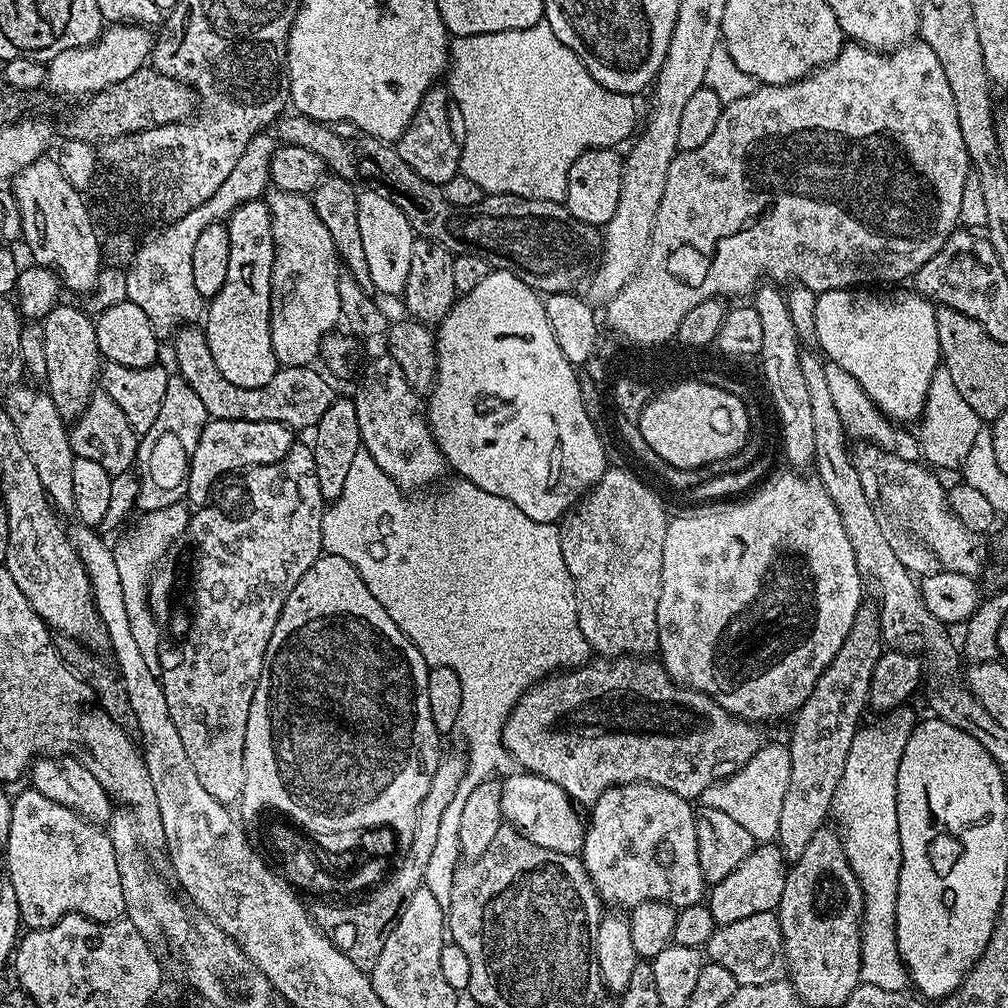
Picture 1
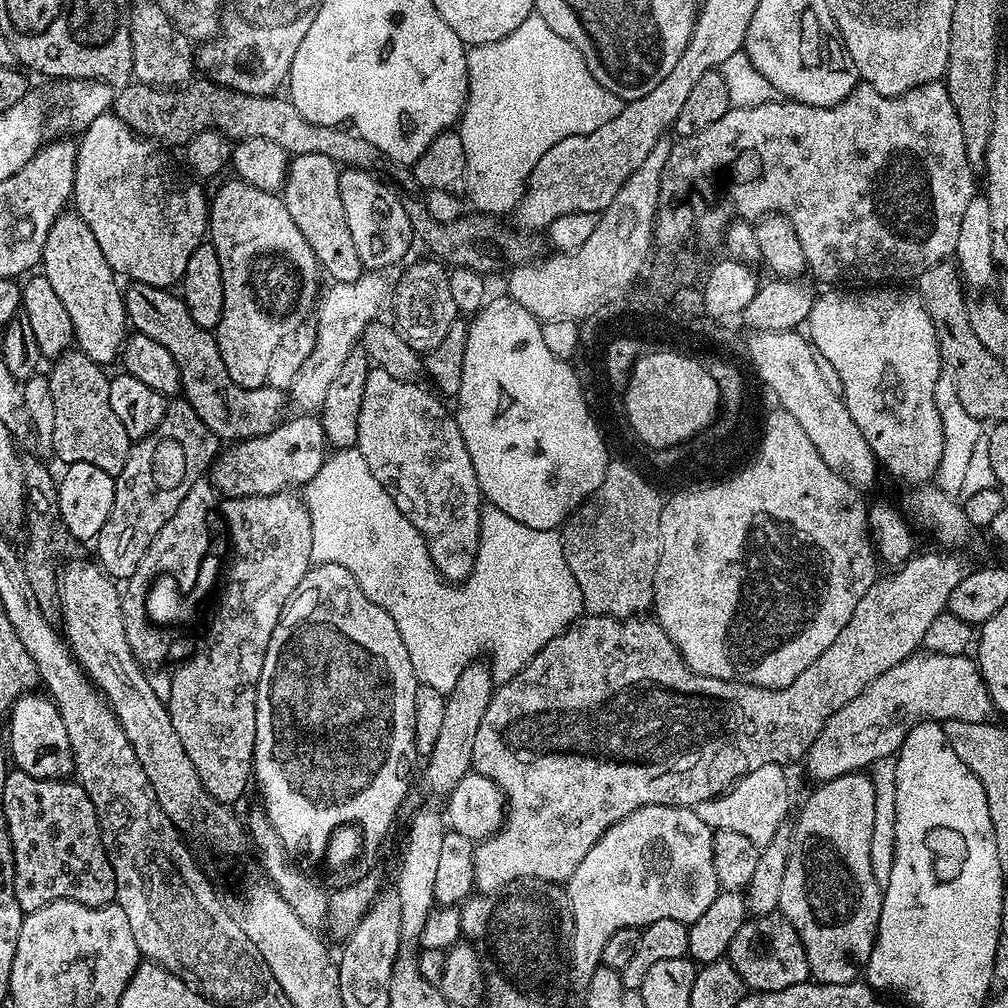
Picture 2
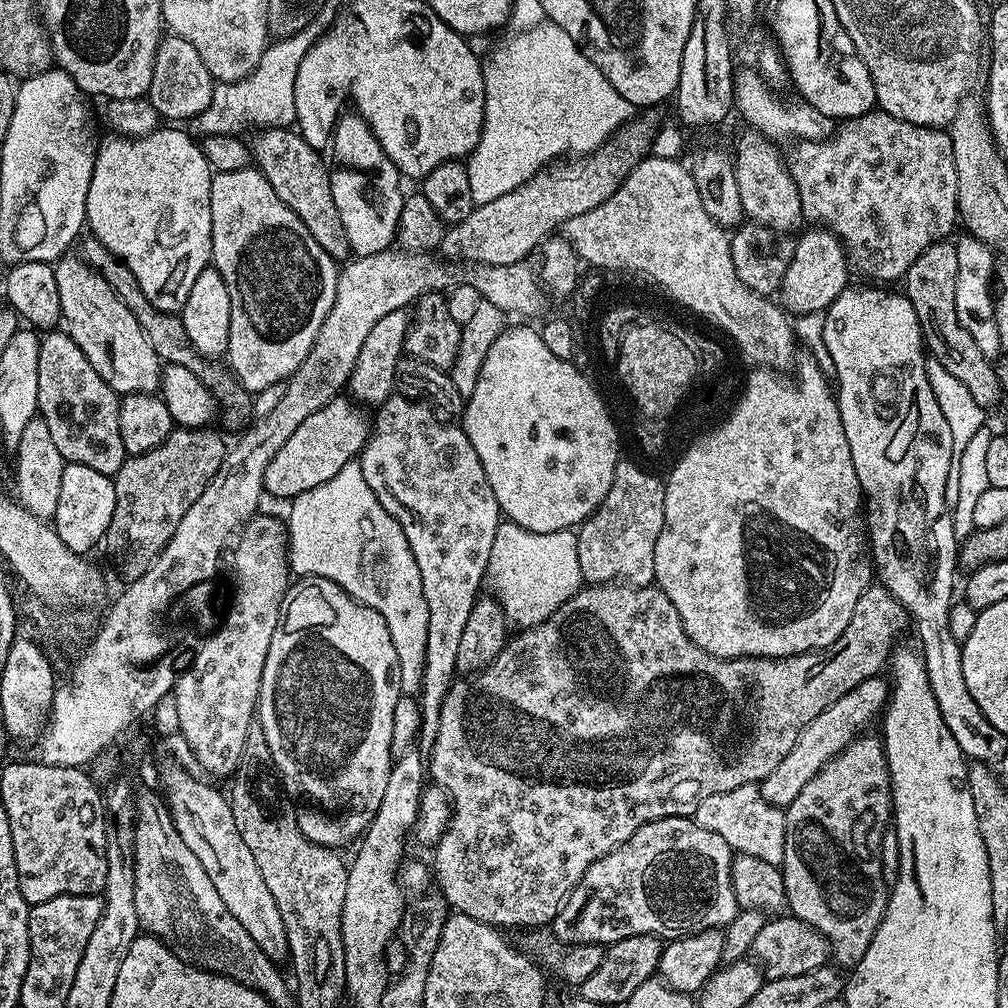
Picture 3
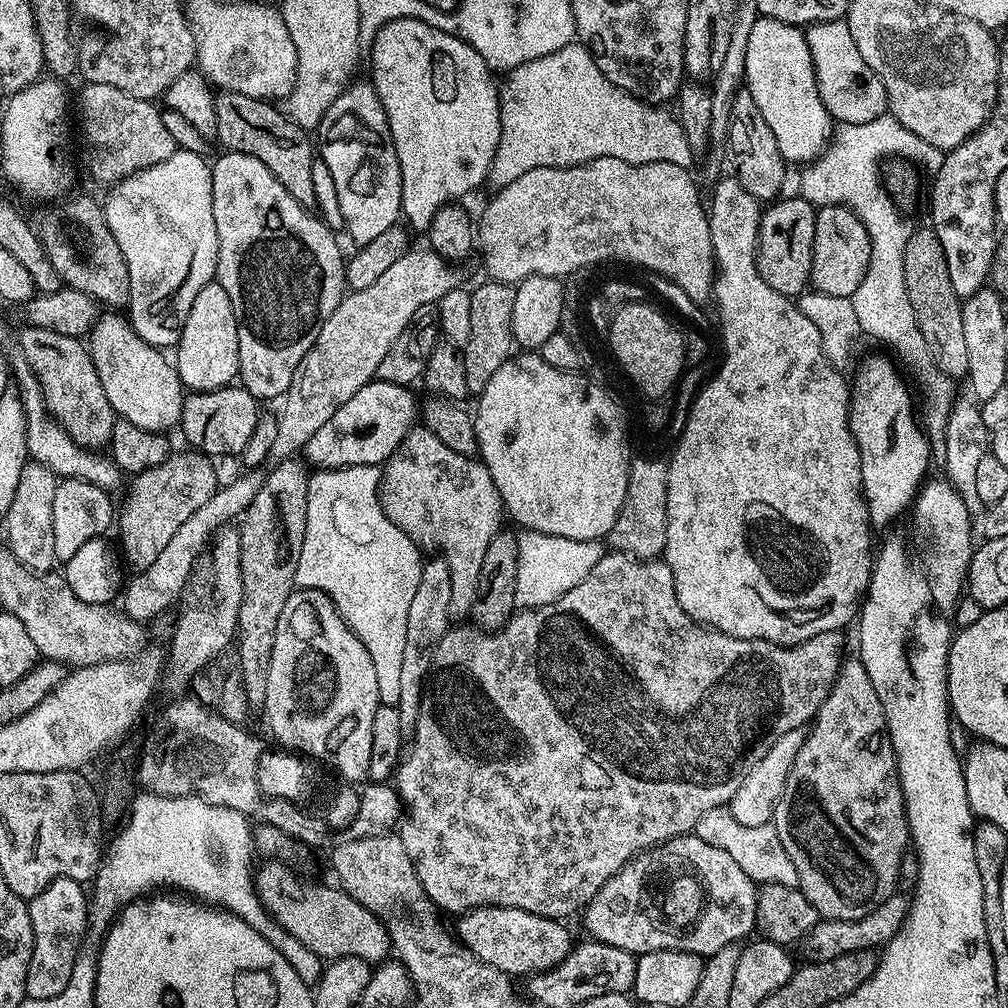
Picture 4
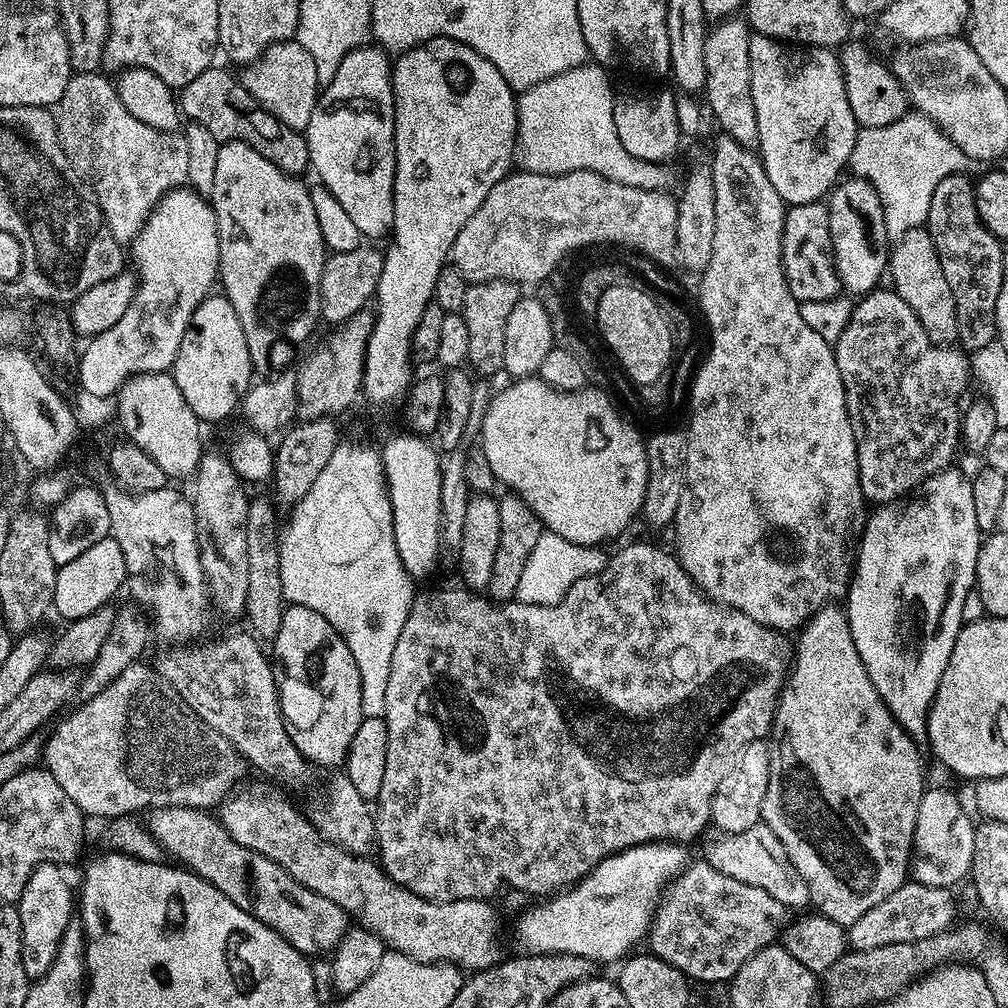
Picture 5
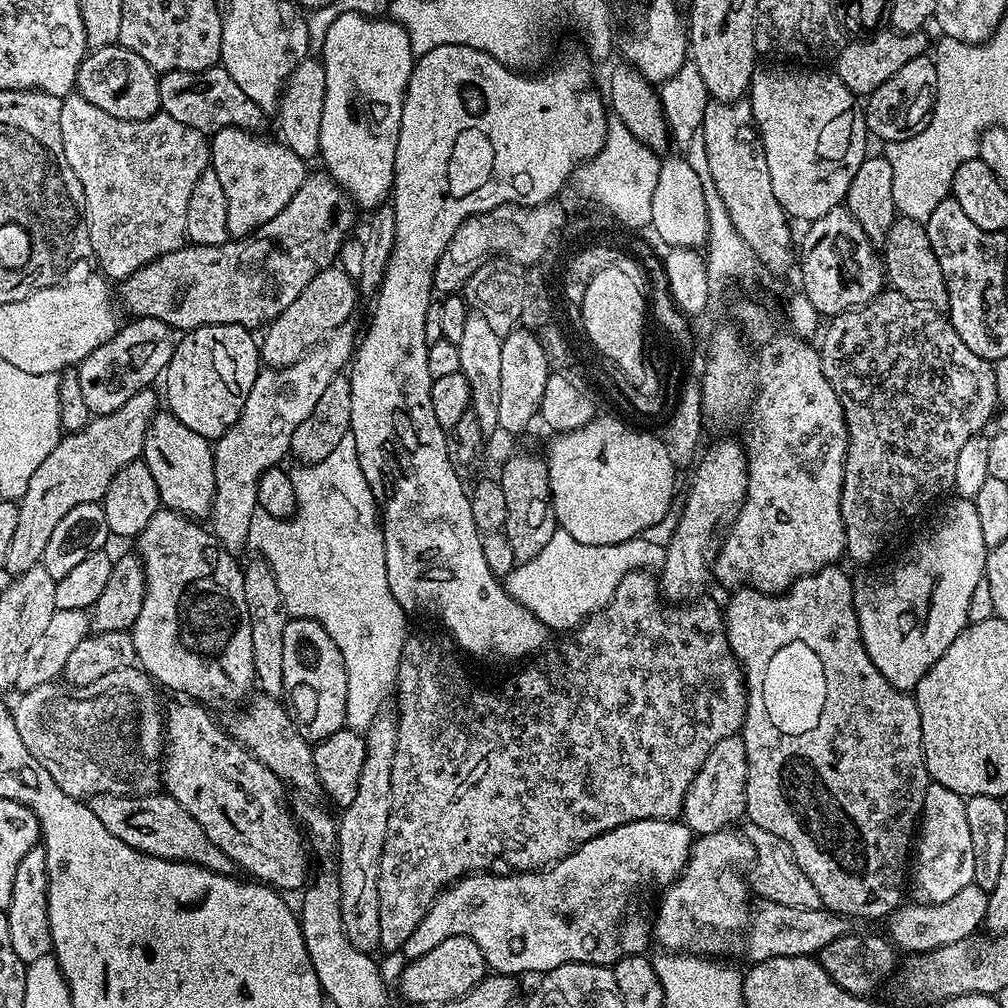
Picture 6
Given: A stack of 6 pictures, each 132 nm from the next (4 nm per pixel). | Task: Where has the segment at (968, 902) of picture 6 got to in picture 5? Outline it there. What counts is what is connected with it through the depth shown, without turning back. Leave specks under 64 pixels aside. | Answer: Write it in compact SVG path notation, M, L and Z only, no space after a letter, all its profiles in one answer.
M906 882L890 898L878 902L871 910L866 910L858 922L847 925L849 949L861 952L862 950L875 950L878 946L894 946L894 942L918 942L918 938L930 938L934 934L953 927L956 916L956 904L952 901L953 893L946 888L935 888L915 882Z

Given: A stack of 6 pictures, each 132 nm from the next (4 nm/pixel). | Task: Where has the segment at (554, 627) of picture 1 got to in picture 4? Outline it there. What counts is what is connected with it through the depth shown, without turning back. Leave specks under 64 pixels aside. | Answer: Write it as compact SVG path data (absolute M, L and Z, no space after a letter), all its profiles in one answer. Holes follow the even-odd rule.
M363 464L362 466L350 466L349 468L329 468L327 470L316 470L308 478L308 497L306 498L306 534L302 542L302 550L298 554L298 570L294 581L296 588L313 588L320 590L322 594L329 596L337 614L348 623L353 634L360 639L362 646L370 654L374 662L374 670L378 674L378 698L381 704L399 705L402 685L398 677L402 671L402 653L406 642L406 614L410 611L410 602L414 599L414 590L418 587L420 577L420 566L422 553L405 532L397 524L390 522L390 518L384 513L380 505L380 473L381 469L374 464ZM521 531L518 536L517 605L520 608L537 608L562 598L562 594L574 590L574 586L578 586L578 582L582 582L582 578L594 570L601 555L602 544L598 540L575 540Z

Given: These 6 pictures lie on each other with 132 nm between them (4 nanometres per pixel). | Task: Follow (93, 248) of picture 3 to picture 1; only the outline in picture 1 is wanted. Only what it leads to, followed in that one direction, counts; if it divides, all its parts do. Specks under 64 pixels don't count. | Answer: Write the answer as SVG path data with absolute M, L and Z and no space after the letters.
M180 326L175 329L172 340L172 352L176 355L175 371L186 382L190 382L190 390L198 394L202 406L206 406L209 417L213 420L237 420L238 422L282 422L287 428L315 429L316 423L330 410L334 399L334 391L315 371L315 367L294 366L281 367L266 382L266 386L247 388L234 386L234 382L222 375L214 362L214 354L208 349L208 339L204 337L203 327Z

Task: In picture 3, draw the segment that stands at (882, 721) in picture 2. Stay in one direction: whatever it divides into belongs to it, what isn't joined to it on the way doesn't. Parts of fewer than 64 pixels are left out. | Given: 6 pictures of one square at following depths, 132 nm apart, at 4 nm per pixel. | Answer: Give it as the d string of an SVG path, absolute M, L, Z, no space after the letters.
M883 675L871 676L866 682L854 686L854 690L842 694L842 698L834 702L834 706L826 706L826 710L822 710L822 714L814 718L814 722L810 722L800 731L798 742L790 746L790 754L786 754L786 758L782 758L782 762L778 762L778 766L774 766L774 770L770 770L770 774L759 781L758 787L766 802L776 808L787 809L788 804L794 802L798 794L802 794L806 782L810 782L810 778L818 774L818 770L827 766L857 736L871 729L868 727L871 726L872 719L876 715L879 717L888 703L890 684L884 679Z

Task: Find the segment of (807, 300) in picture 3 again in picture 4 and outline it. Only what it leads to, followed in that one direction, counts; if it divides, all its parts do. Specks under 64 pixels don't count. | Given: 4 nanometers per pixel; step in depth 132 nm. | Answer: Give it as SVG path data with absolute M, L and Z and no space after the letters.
M841 204L819 209L814 222L814 258L811 287L822 294L852 297L870 266L872 239L858 214Z

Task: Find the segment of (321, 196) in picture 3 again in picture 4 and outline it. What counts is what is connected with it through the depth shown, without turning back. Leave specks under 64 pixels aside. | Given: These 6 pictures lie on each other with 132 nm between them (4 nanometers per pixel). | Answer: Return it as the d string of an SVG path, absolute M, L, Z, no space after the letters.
M221 91L215 97L215 106L217 110L216 140L218 144L221 144L219 147L230 152L241 152L258 158L258 162L262 162L262 166L266 166L266 170L270 170L270 174L274 174L274 178L278 178L278 182L282 182L282 186L286 186L286 190L290 190L290 194L302 207L309 210L315 209L317 207L315 205L316 168L312 165L314 144L308 141L309 133L299 128L281 109L279 112L275 108L277 106L275 103L267 100L250 98L246 94L238 94L237 92Z

